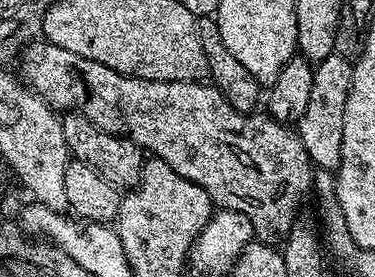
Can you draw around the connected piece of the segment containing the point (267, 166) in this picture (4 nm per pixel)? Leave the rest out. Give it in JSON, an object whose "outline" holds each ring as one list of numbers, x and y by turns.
{"outline":[[37,38,33,44,25,46,24,53,20,56,20,72,18,71,18,76,37,96,42,97,47,102,49,108,57,113,85,116,86,118,90,118,90,122,94,122,94,126,106,130,106,134,114,134,127,140,133,140,139,148,144,149,145,153,151,154,155,159,166,162,166,166,170,166,175,172,182,174,182,178,186,178,190,182,202,186,202,190,206,190,206,194,211,198,213,205,217,209,246,214,246,218,250,218,250,222,256,231,256,236,261,241,271,241,273,239,271,236,284,238,291,230,292,224,301,215,300,203,303,202,304,195,309,195,312,192,314,165,312,159,309,158,302,146,302,138,299,131,287,124,280,124,267,114,249,114,234,110,234,106,230,106,230,102,226,102,226,98,217,90,216,85,211,82,197,82,195,80,143,80,143,78,123,76,114,70,110,70,110,66,102,66,102,62,87,60,78,54,72,53,71,50,62,50,62,46,54,46,43,38]]}

